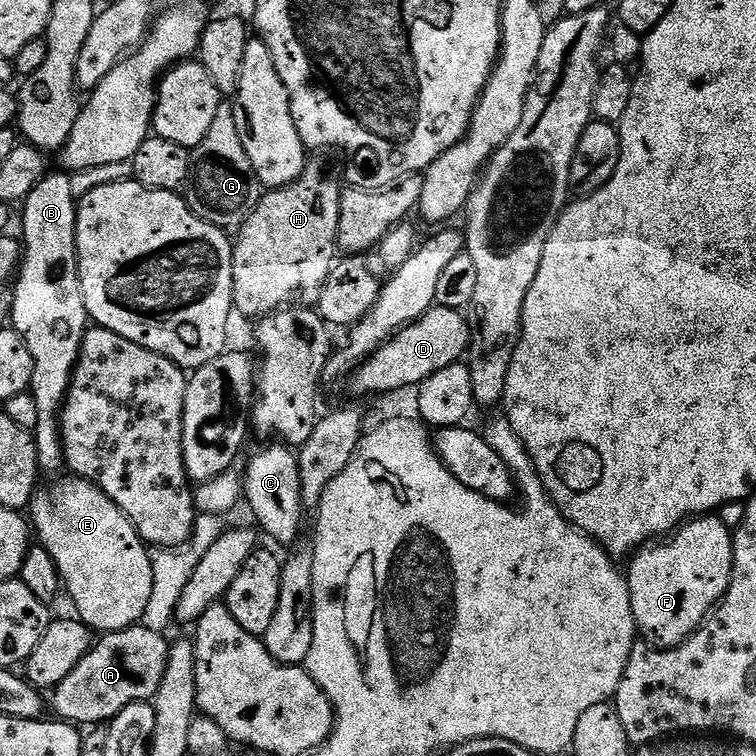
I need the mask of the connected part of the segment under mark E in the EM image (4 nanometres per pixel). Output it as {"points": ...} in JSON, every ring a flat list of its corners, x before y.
{"points":[[68,478,60,480,49,488,41,487,32,498,30,505,30,524,34,529,34,536,38,539,39,547,45,548,54,558,60,571,63,591,68,592,72,604,76,607,75,615,91,628,93,633,107,634,126,630,139,625,143,621,144,613,149,611,152,595,157,595,154,586,154,570,152,569,152,555,149,545,136,532,136,527,106,498,106,494,93,484,91,480]]}

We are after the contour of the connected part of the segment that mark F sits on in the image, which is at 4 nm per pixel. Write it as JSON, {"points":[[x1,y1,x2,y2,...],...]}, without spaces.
{"points":[[705,514,681,524,671,538,645,546,631,557,632,565,626,568,630,606,639,635,649,645,660,650,677,648,679,644,685,644,704,625,704,620,719,604,732,581,733,535,734,532,723,524,719,515]]}

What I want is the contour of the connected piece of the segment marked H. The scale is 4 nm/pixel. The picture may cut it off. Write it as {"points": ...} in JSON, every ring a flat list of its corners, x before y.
{"points":[[305,159,302,174,294,182,281,188,265,191,250,218,238,230,232,250,234,290,232,302,237,313,263,318,289,306,312,306,326,286,332,265,337,263,338,218,342,184,336,181,332,168,324,160]]}

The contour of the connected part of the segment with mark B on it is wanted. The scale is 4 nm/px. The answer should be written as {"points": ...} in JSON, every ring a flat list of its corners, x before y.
{"points":[[49,171,30,190,30,194,22,202,24,208,24,236,22,235,22,259,18,275,11,289,12,319,11,327,26,338,26,346,30,346,30,355,34,358,34,378,31,393,38,406,38,426,34,433,36,441,36,457,40,463,41,473,56,472,65,467,64,447,60,441,60,409,68,397,68,387,72,385,72,371,80,357,80,347,84,341,84,333,90,327,86,302,82,298,82,282,78,274,78,258,76,257,76,210,78,197,72,188,72,176,67,171]]}

